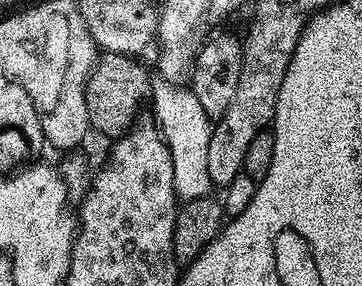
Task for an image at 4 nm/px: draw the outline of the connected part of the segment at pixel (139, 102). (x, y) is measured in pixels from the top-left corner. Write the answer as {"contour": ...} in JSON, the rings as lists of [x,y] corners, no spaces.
{"contour":[[[104,52],[92,67],[84,87],[88,123],[104,136],[119,138],[137,123],[140,107],[145,107],[152,91],[150,72],[140,65],[139,59],[123,56],[117,52]]]}

